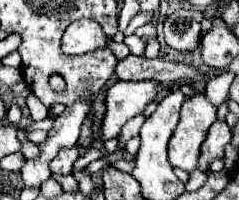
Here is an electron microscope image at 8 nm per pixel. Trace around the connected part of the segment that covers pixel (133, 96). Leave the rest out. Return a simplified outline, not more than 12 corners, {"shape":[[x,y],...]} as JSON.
{"shape":[[116,82],[106,96],[100,140],[144,112],[160,82]]}

